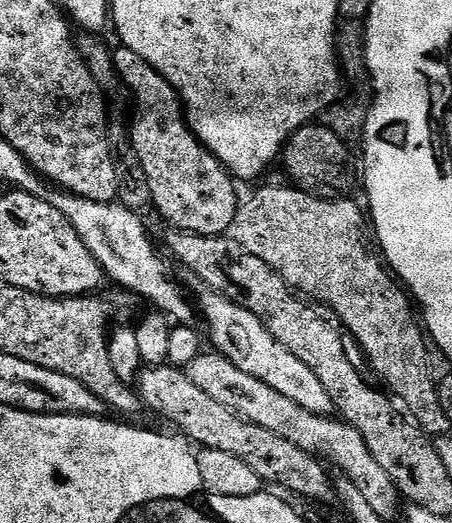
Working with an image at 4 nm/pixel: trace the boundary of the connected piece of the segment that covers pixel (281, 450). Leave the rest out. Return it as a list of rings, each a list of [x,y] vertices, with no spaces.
[[[169,362],[143,367],[136,381],[136,391],[145,407],[147,404],[156,415],[175,424],[179,428],[177,431],[187,441],[195,445],[198,443],[202,448],[224,450],[227,454],[241,458],[246,465],[252,466],[252,470],[256,470],[256,474],[260,474],[267,485],[287,488],[292,495],[315,500],[318,504],[335,502],[335,481],[330,481],[330,476],[326,473],[327,465],[319,457],[313,456],[308,450],[300,450],[296,442],[288,442],[288,438],[280,438],[280,434],[272,434],[272,430],[264,430],[264,426],[256,426],[228,410],[228,406],[214,401],[192,382],[189,371],[175,368]]]

